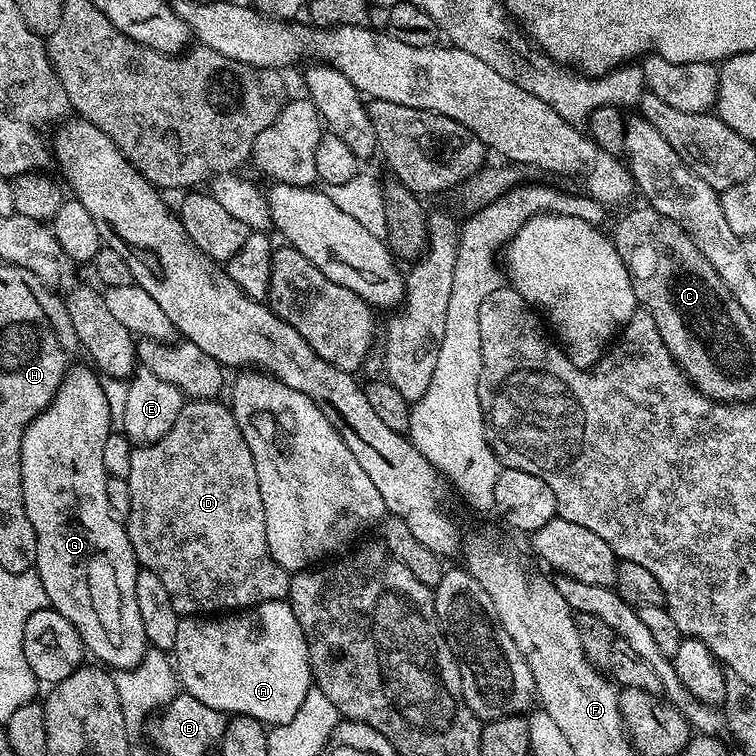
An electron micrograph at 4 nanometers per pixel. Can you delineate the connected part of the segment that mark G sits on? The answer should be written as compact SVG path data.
M69 367L64 375L64 381L56 396L52 399L52 405L44 410L38 418L25 430L22 438L22 454L20 455L20 465L22 466L22 498L26 506L26 518L30 518L30 526L34 526L36 535L36 563L34 571L40 577L42 586L48 595L48 602L51 607L56 609L62 618L66 618L78 630L82 638L85 649L97 656L101 665L107 666L112 670L127 670L136 668L144 661L145 652L149 651L150 645L146 638L146 630L142 630L142 617L138 614L138 598L134 598L134 582L138 565L136 555L130 546L127 527L110 510L110 501L106 499L106 482L108 481L108 471L102 466L102 450L106 447L106 438L114 431L111 420L110 407L107 406L106 395L103 393L102 380L91 367L76 368Z

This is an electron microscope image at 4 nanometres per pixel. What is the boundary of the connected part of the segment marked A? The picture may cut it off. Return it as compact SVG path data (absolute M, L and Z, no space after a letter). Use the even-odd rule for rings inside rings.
M287 599L271 600L256 608L220 614L215 618L181 618L170 656L174 661L179 687L185 693L214 710L232 716L249 716L260 720L265 726L290 722L290 718L298 714L298 706L302 706L308 689L314 684L308 661L308 644Z

